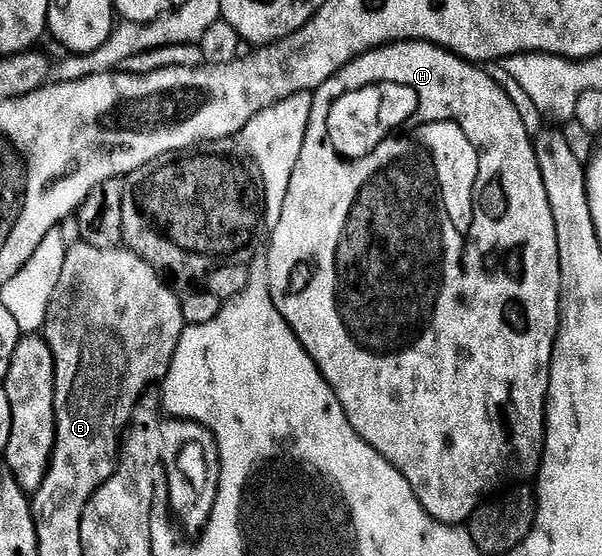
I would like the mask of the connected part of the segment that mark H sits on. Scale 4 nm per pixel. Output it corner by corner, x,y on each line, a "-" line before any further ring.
397,41
361,54
341,71
334,73
320,89
314,90
309,111
309,125
305,131
305,139
301,143
301,155
297,159
297,165
293,167
293,177
289,179
289,189
285,191
285,203
281,207
281,215
270,226
271,242
267,245
267,269
265,268
267,286
277,311
281,311
285,323
297,335
301,347
305,347
305,351
329,383
333,395
337,395
353,431
357,431
361,440
369,443
373,451
382,455
403,476
423,510
434,521
452,527
459,527
470,521
481,502
494,494
491,493
494,489
499,489
510,481
519,481
530,473
532,476
538,470
545,432
547,388
551,382
551,356
555,350
555,337
559,334
561,273
557,251
557,229
553,223
553,211
549,207
549,195
545,195
545,183
541,179
541,167
537,163
535,143
532,134
527,134
527,125
523,122
518,107
511,102
510,95
489,74
482,73
479,69
482,68
478,64
465,61
456,53
439,49
424,41

